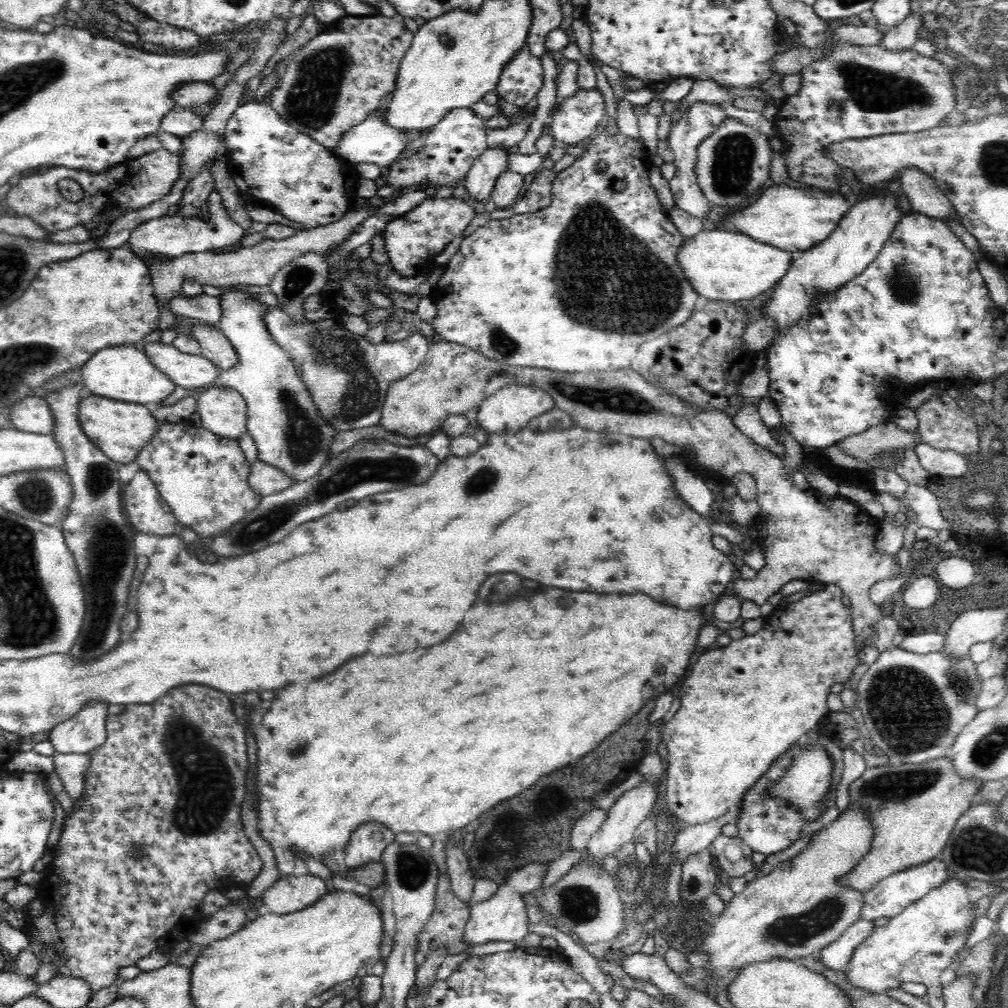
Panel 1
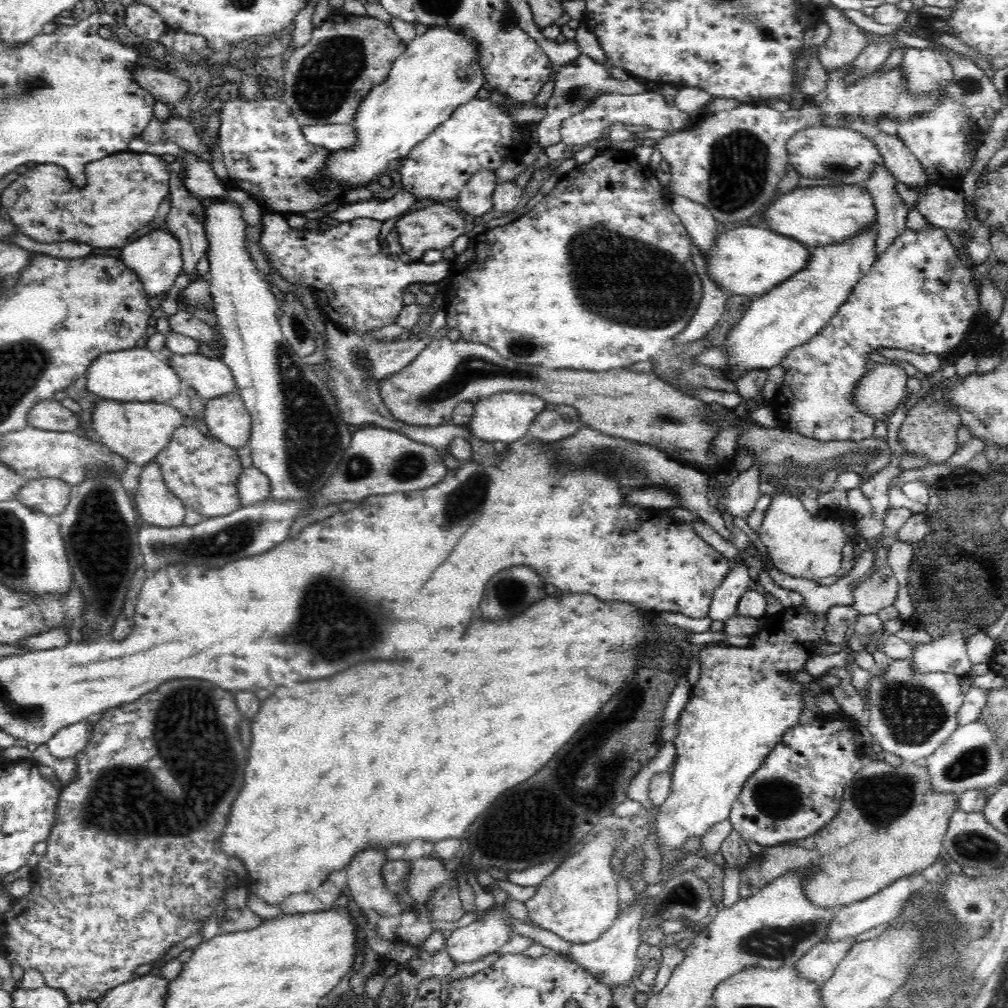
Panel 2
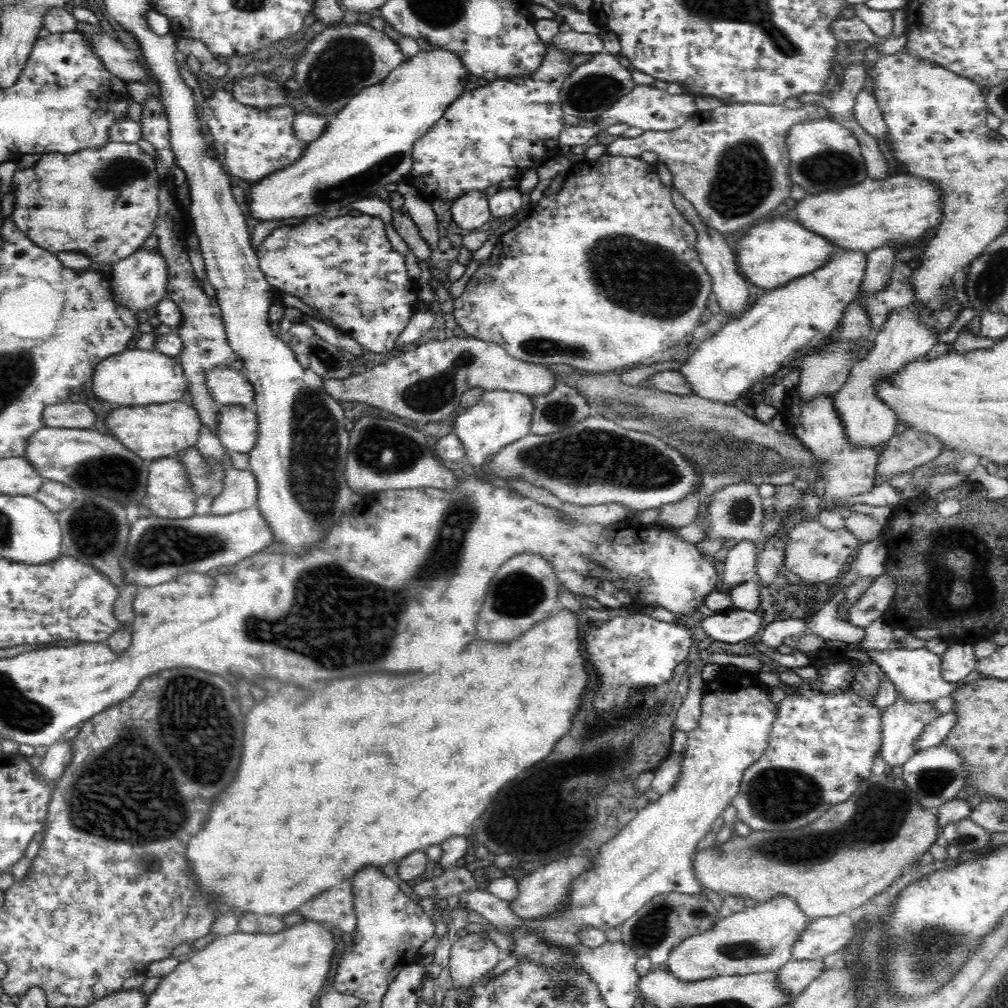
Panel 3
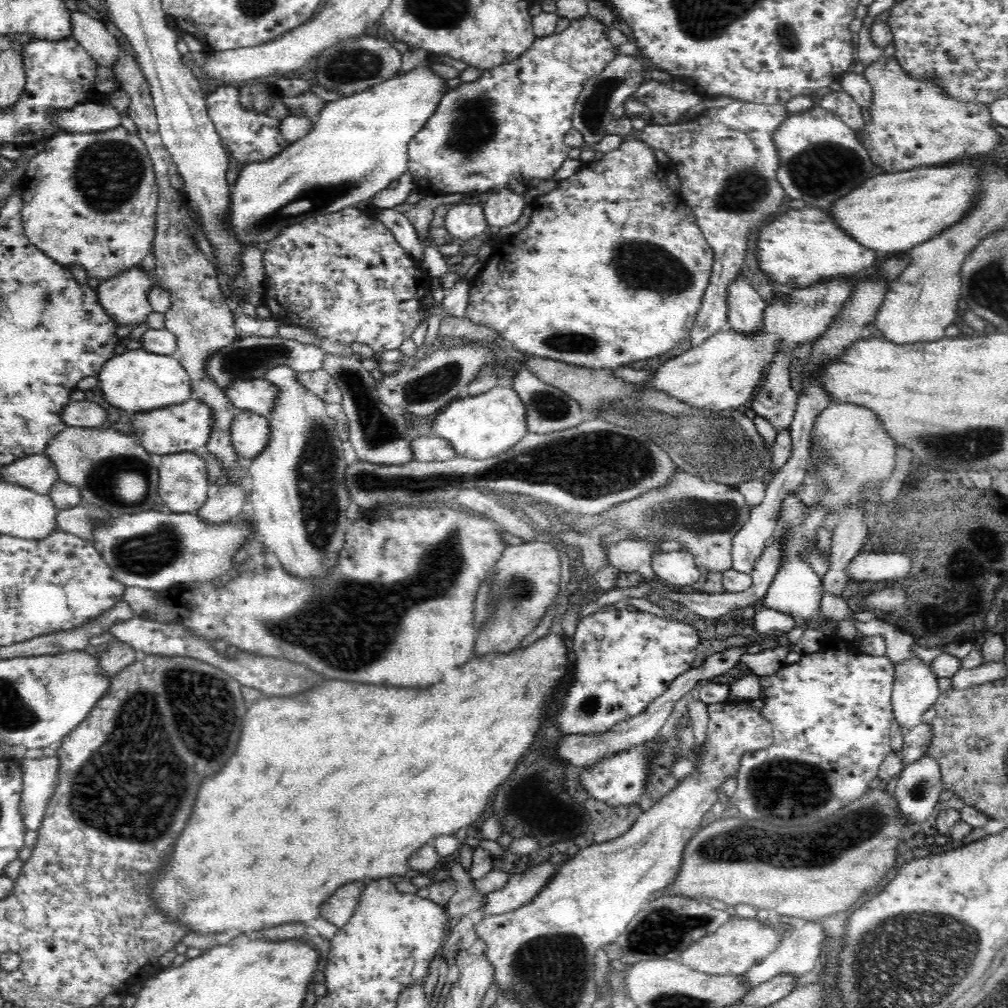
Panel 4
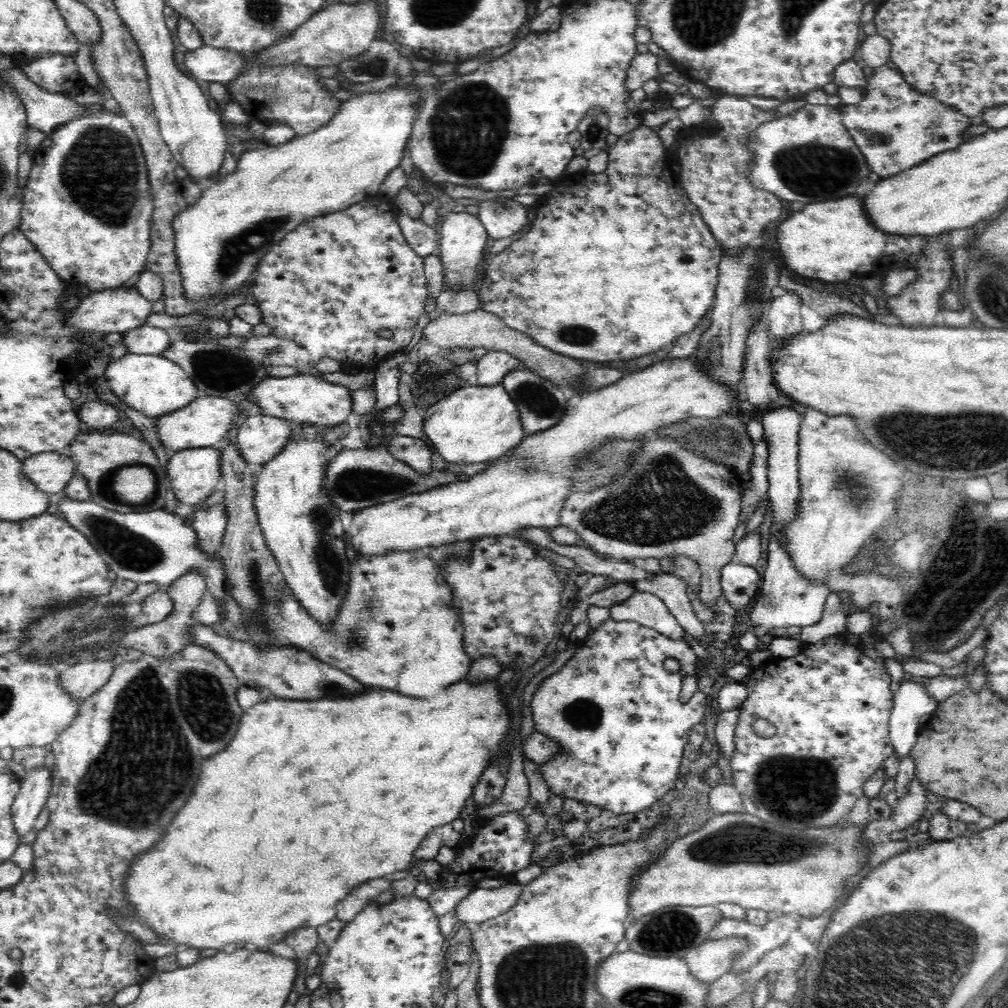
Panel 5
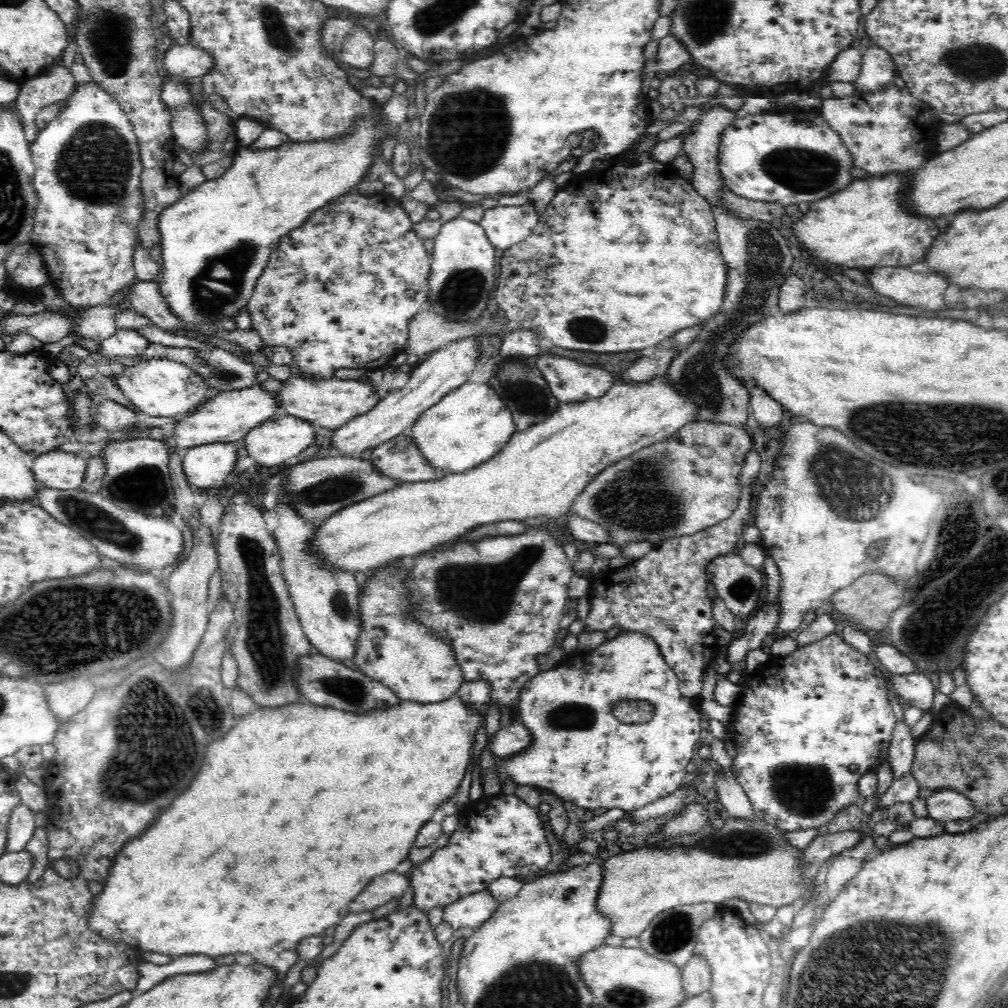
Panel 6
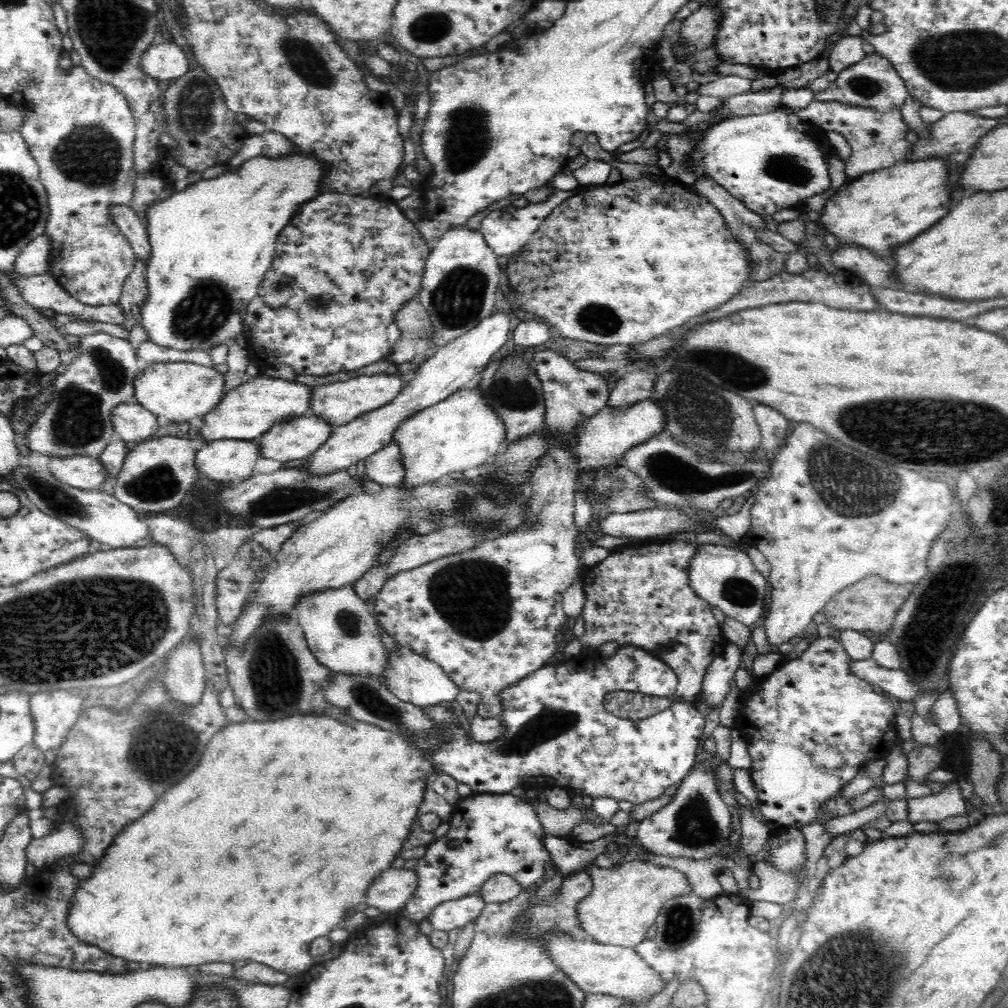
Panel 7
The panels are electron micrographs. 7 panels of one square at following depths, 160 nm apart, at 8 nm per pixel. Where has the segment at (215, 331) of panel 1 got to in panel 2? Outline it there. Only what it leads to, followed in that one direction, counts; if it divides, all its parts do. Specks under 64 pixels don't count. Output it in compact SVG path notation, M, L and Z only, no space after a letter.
M178 310L175 314L170 315L167 320L171 326L172 332L189 336L202 344L206 343L206 345L215 347L219 343L219 338L222 337L203 320L200 320L199 317L186 311Z

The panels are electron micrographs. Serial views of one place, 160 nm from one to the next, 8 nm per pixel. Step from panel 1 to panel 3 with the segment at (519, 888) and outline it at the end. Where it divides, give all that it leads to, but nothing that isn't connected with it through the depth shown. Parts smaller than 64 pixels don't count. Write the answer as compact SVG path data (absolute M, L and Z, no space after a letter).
M472 932L460 937L451 946L449 969L453 987L464 990L463 994L488 977L488 972L498 964L500 949L484 935Z

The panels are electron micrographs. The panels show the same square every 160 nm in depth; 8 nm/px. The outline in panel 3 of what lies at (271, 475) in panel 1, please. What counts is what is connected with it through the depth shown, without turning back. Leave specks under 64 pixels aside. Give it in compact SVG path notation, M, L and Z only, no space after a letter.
M229 457L222 463L225 470L223 489L213 498L209 514L232 514L256 505L258 485L254 473L248 468L234 468Z

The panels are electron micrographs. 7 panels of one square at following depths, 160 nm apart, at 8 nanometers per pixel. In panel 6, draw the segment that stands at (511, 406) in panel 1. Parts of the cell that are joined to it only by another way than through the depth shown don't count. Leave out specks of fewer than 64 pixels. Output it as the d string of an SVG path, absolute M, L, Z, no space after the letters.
M468 381L424 411L408 435L430 466L461 473L498 454L516 431L512 413L496 391L490 385Z

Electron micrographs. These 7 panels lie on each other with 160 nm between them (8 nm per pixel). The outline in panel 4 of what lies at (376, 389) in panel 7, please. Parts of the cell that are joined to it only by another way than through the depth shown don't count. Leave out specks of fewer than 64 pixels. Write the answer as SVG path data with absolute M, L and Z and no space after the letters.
M256 379L244 382L232 382L223 389L226 393L226 397L230 400L230 403L236 408L242 409L243 411L252 411L256 414L265 416L270 419L270 414L274 410L274 404L276 404L276 396L280 394L278 387L272 384L272 382L266 379Z

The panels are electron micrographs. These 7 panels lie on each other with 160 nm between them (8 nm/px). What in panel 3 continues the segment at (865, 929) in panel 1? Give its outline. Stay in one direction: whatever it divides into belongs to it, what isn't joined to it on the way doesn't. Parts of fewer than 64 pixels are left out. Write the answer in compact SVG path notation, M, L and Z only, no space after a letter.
M823 958L816 960L790 959L775 971L782 992L798 996L823 971Z

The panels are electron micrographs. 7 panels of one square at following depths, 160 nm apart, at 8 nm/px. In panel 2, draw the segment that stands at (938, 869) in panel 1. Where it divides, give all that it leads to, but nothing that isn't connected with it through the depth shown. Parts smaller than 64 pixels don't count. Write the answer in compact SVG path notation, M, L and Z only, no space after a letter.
M909 875L894 880L892 884L888 884L886 888L882 888L882 890L880 890L877 895L872 896L872 898L868 897L864 900L851 903L846 907L835 908L834 920L830 922L830 928L827 929L827 933L821 938L822 942L844 940L844 938L848 938L848 936L858 936L858 934L862 934L862 932L866 932L866 930L870 930L881 924L887 922L892 924L897 921L904 908L904 904L909 900L911 894L918 892L918 890L914 891L914 889L908 885L908 877Z

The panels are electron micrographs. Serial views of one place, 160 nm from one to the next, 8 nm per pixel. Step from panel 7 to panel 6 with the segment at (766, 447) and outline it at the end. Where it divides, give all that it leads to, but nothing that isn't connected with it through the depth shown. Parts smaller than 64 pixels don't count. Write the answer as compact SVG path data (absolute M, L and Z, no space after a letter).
M754 385L749 389L749 395L749 407L752 408L752 416L762 428L774 428L782 422L782 418L784 418L783 406L765 390Z

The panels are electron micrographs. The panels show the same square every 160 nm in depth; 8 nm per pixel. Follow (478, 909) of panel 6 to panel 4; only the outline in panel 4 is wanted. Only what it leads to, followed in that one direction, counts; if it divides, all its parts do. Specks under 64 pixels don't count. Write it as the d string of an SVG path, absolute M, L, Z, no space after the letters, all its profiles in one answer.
M542 863L520 874L510 874L510 880L500 890L487 892L483 898L483 907L473 917L490 916L516 910L526 904L533 896L548 884L556 874L557 867Z

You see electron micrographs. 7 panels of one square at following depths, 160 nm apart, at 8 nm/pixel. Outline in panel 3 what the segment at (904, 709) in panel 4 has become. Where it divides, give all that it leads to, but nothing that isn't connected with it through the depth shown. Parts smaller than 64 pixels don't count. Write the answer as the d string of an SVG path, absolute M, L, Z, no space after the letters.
M893 647L882 652L873 651L866 654L880 666L888 680L894 684L897 696L901 696L908 704L934 703L941 696L951 695L951 692L961 687L956 682L943 680L942 657L933 654L927 648L908 650Z

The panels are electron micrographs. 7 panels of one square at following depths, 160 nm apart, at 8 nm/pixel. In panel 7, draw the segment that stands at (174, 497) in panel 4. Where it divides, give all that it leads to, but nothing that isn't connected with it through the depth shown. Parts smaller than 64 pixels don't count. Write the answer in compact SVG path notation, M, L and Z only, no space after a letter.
M224 439L205 442L196 452L195 463L206 477L222 482L237 482L252 476L260 458L259 444L253 440Z

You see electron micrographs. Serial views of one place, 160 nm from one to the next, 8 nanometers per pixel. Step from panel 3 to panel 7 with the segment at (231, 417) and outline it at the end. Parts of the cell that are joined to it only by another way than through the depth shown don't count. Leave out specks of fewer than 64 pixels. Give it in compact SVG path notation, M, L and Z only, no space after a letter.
M313 414L311 417L302 415L276 424L266 434L262 434L256 442L259 444L262 457L278 460L282 463L295 460L299 464L328 441L334 427L324 418L316 416L316 414Z

